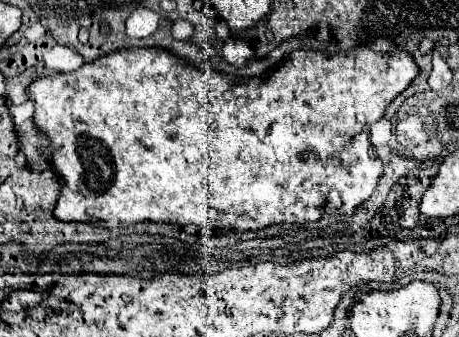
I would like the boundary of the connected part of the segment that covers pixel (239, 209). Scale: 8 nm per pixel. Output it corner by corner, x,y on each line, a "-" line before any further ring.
133,47
113,51
113,55
105,55
91,63
83,63
79,69
71,73
55,73
47,77
35,79
29,89
27,97
35,101
33,121
35,125
51,139
51,155
53,167
63,183
61,197
57,199
53,215
61,221
95,221
95,225
113,229
125,227
139,221
167,221
177,225
188,225
183,230
189,234
199,231
208,234
215,229
261,229
267,225
277,223
307,223
317,221
323,215
323,205
331,189
339,191
343,199
341,213
351,215
365,199
371,197
375,185
383,173
381,159
375,157
375,149
369,141
369,127
371,123
379,121
385,113
385,107
409,87
409,83
419,75
419,67
411,53
403,49
393,49
385,55
379,55
367,47
357,47
347,53
317,53
317,51
293,51
277,69
271,69
263,77
233,77
221,71
203,71
191,65
187,59
161,49
161,47

